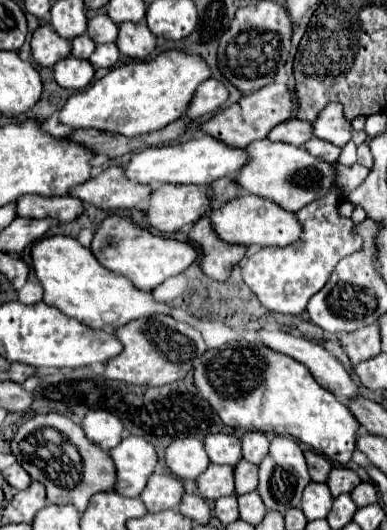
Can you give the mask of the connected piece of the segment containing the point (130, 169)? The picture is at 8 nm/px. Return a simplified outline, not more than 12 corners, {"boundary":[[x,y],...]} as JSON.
{"boundary":[[203,135],[147,147],[129,181],[199,185],[233,177],[243,149]]}

